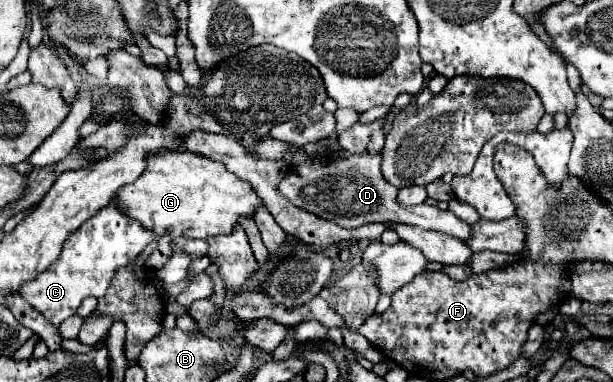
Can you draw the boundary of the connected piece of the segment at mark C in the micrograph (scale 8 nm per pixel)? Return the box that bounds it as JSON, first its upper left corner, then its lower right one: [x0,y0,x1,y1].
[19,201,157,325]

